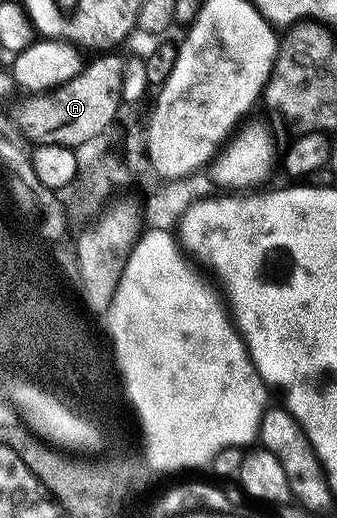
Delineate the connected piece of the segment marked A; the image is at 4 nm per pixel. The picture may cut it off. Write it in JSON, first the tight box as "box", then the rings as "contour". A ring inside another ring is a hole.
{"box":[16,52,125,150],"contour":[[[104,52],[97,55],[96,60],[90,61],[70,81],[66,81],[54,91],[41,96],[27,98],[18,108],[16,123],[27,141],[34,144],[64,146],[74,150],[95,136],[98,131],[105,128],[113,118],[119,115],[122,106],[122,88],[125,59],[119,57],[116,52]]]}

